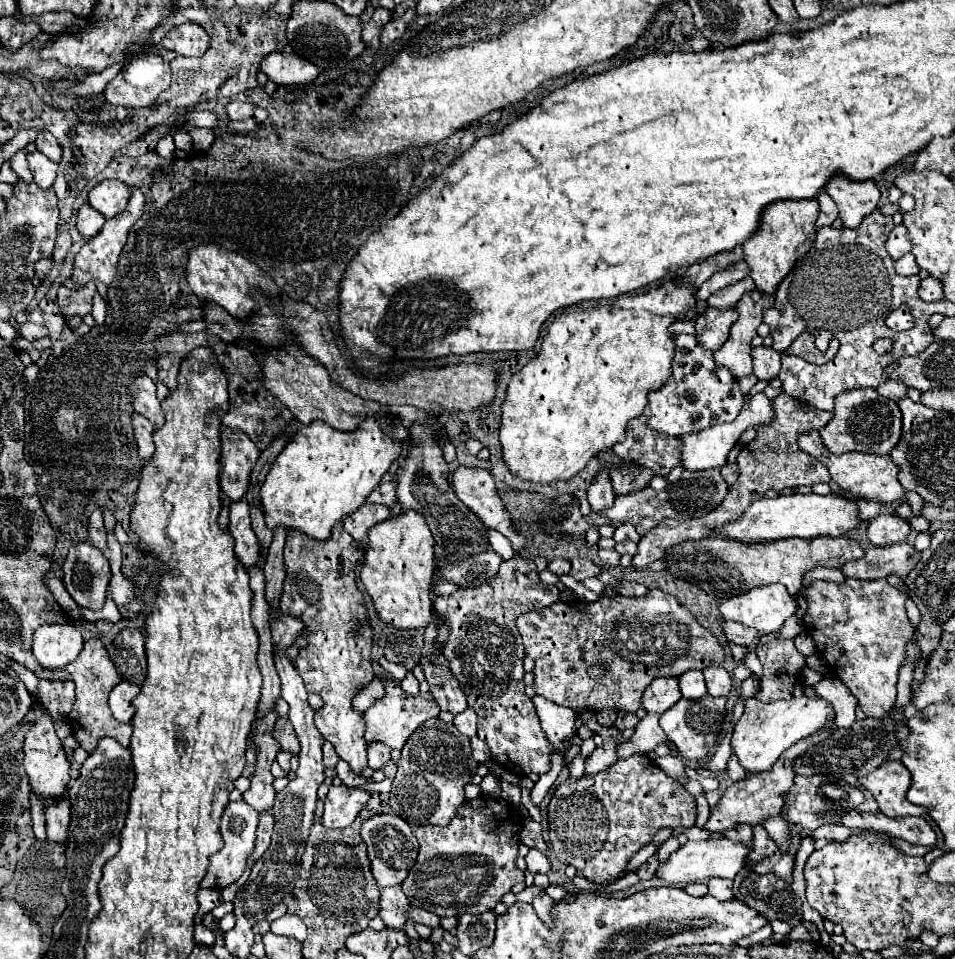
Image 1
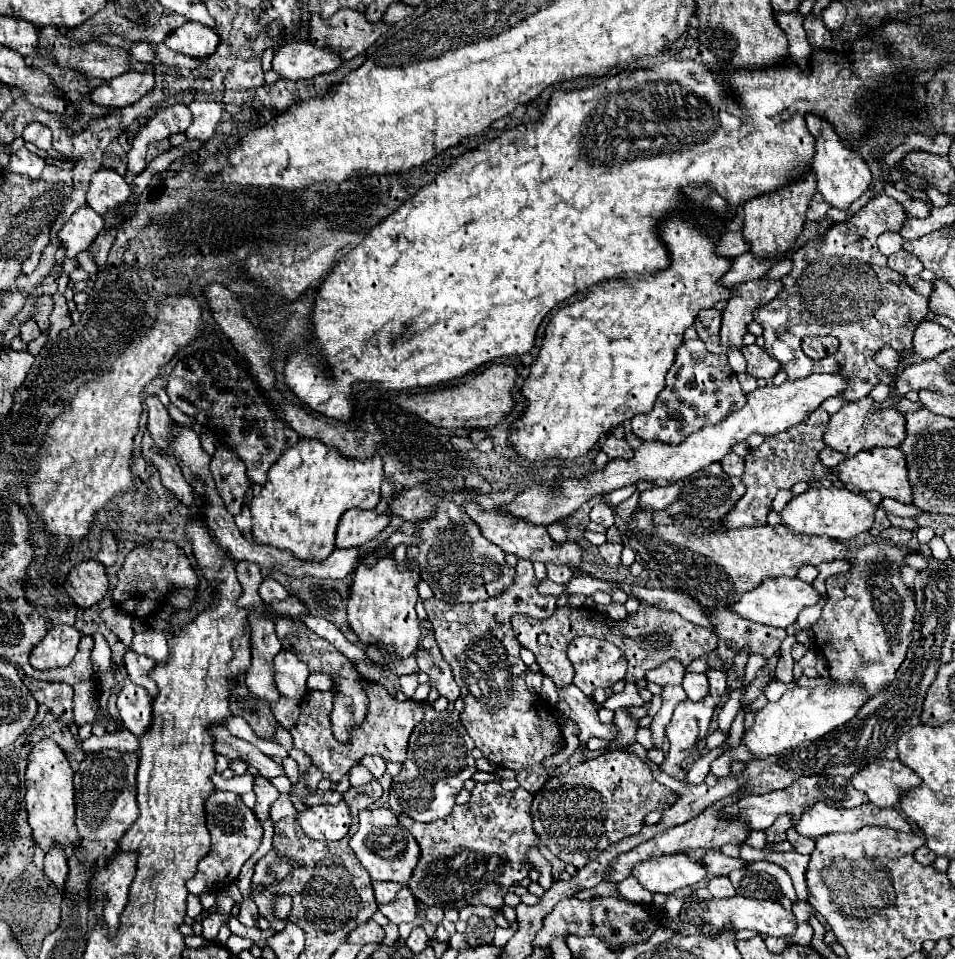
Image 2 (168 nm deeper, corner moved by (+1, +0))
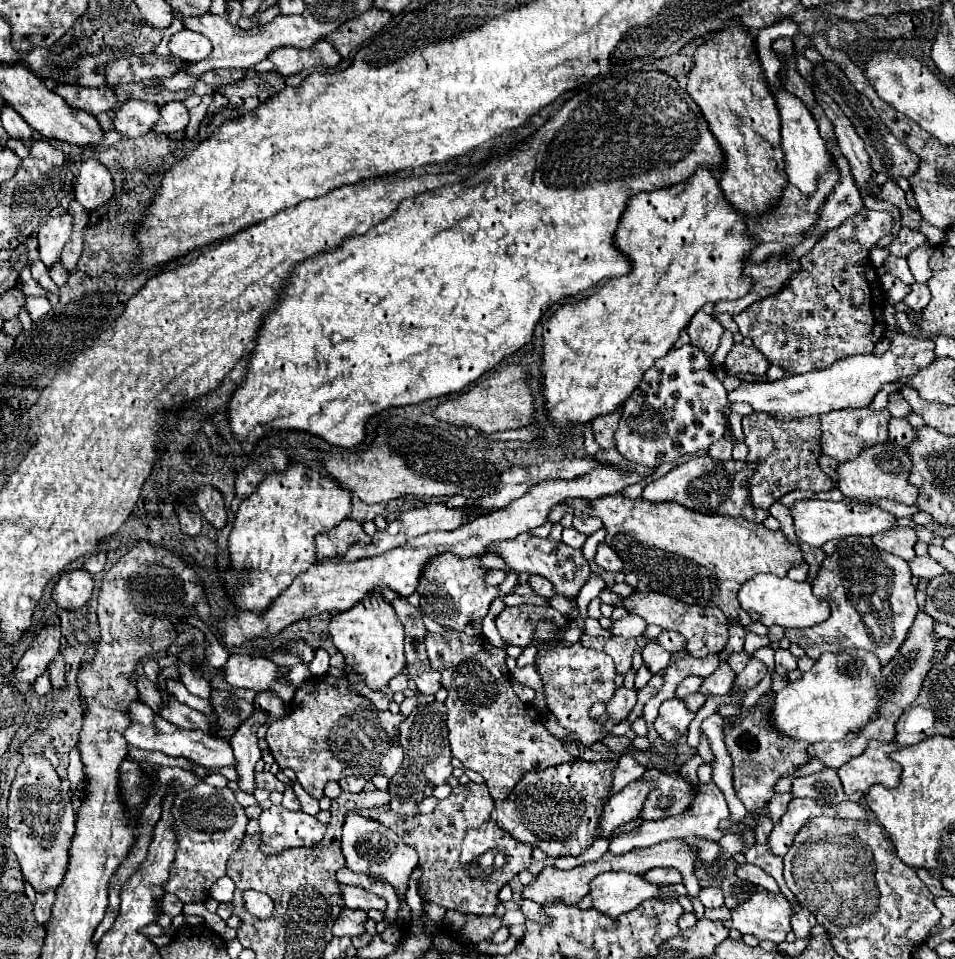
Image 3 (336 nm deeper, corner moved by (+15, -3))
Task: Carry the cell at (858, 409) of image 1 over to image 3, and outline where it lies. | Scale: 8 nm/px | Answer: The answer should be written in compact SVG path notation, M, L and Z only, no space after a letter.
M834 410L828 414L822 414L822 436L820 436L820 448L822 454L832 456L838 462L848 462L858 456L858 452L866 446L874 444L884 444L888 442L888 420L890 412L888 410Z

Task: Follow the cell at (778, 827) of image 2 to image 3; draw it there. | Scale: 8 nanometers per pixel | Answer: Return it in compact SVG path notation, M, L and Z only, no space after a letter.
M786 792L786 794L774 794L774 796L772 796L772 800L770 800L770 804L768 804L768 814L770 814L770 818L772 818L774 824L780 822L780 818L784 816L786 806L788 806L790 800L792 800L792 796L790 796L788 792Z

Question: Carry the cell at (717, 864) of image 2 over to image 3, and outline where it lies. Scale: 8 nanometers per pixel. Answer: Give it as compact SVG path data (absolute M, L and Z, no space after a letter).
M652 868L644 874L646 880L650 882L658 882L658 884L678 884L682 882L682 874L678 870L672 868Z

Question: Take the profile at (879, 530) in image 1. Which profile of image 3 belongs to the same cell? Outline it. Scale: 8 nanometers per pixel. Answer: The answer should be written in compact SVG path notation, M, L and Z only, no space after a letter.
M896 528L896 530L888 530L884 534L874 534L872 542L890 554L896 554L904 560L912 560L914 558L914 544L916 544L918 536L912 528Z

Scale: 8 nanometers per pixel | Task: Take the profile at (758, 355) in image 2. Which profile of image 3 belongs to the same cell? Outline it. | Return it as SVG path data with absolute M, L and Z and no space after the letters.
M734 344L730 354L726 356L724 370L728 376L738 376L738 374L754 374L754 376L764 376L768 370L768 360L754 348L746 348L744 344Z

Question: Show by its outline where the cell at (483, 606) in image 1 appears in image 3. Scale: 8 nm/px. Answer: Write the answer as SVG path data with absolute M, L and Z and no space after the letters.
M446 628L446 634L432 634L428 632L424 638L430 664L434 670L441 674L441 684L448 690L446 708L448 708L448 720L446 726L450 730L450 750L452 756L462 762L464 768L470 768L484 776L486 786L490 790L490 796L494 802L502 802L512 792L512 786L520 782L522 774L528 774L532 770L546 770L550 766L558 766L564 762L576 760L568 754L562 740L554 738L544 722L538 710L532 704L522 704L522 700L514 694L510 672L506 668L506 650L496 648L490 644L490 640L480 632L476 636L468 636L460 630Z

